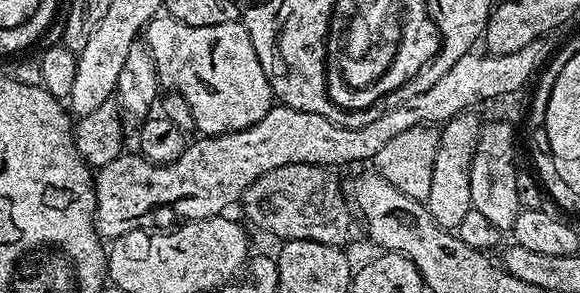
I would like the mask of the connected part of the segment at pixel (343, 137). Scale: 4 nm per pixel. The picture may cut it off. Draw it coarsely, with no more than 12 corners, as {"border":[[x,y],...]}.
{"border":[[471,51],[362,129],[274,107],[175,163],[95,173],[102,239],[219,217],[285,164],[372,162],[517,93],[553,52]]}

